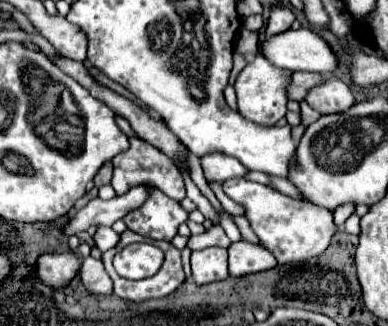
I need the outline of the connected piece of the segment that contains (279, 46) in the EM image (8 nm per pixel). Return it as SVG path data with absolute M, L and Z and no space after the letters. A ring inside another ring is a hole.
M288 29L264 39L260 53L280 69L334 73L336 57L328 43L310 29Z

